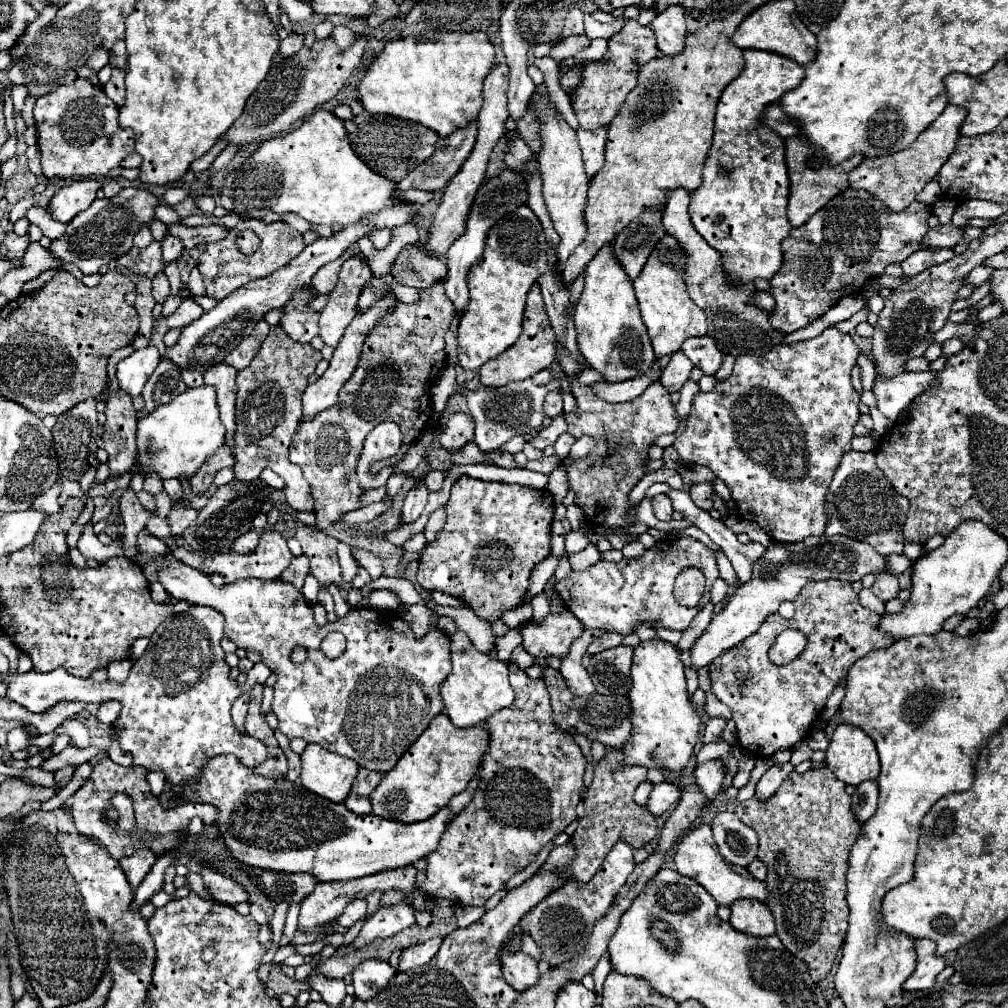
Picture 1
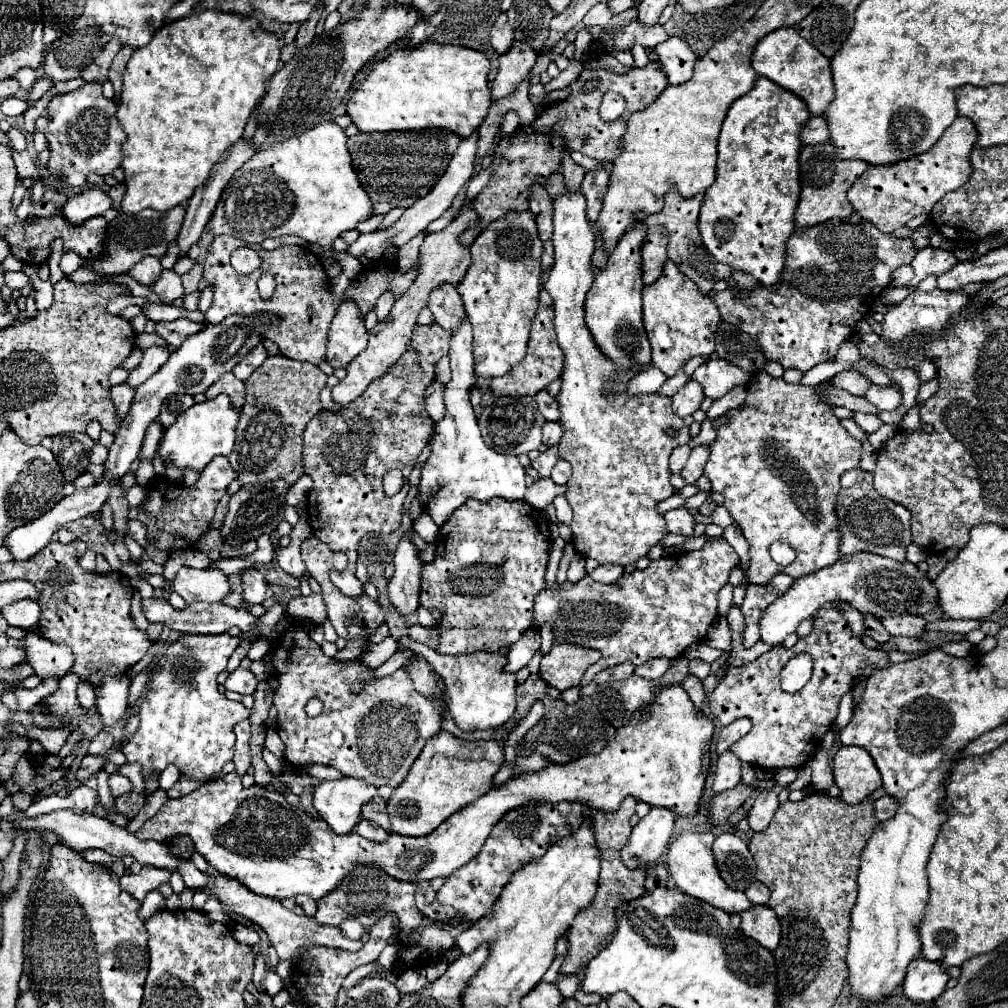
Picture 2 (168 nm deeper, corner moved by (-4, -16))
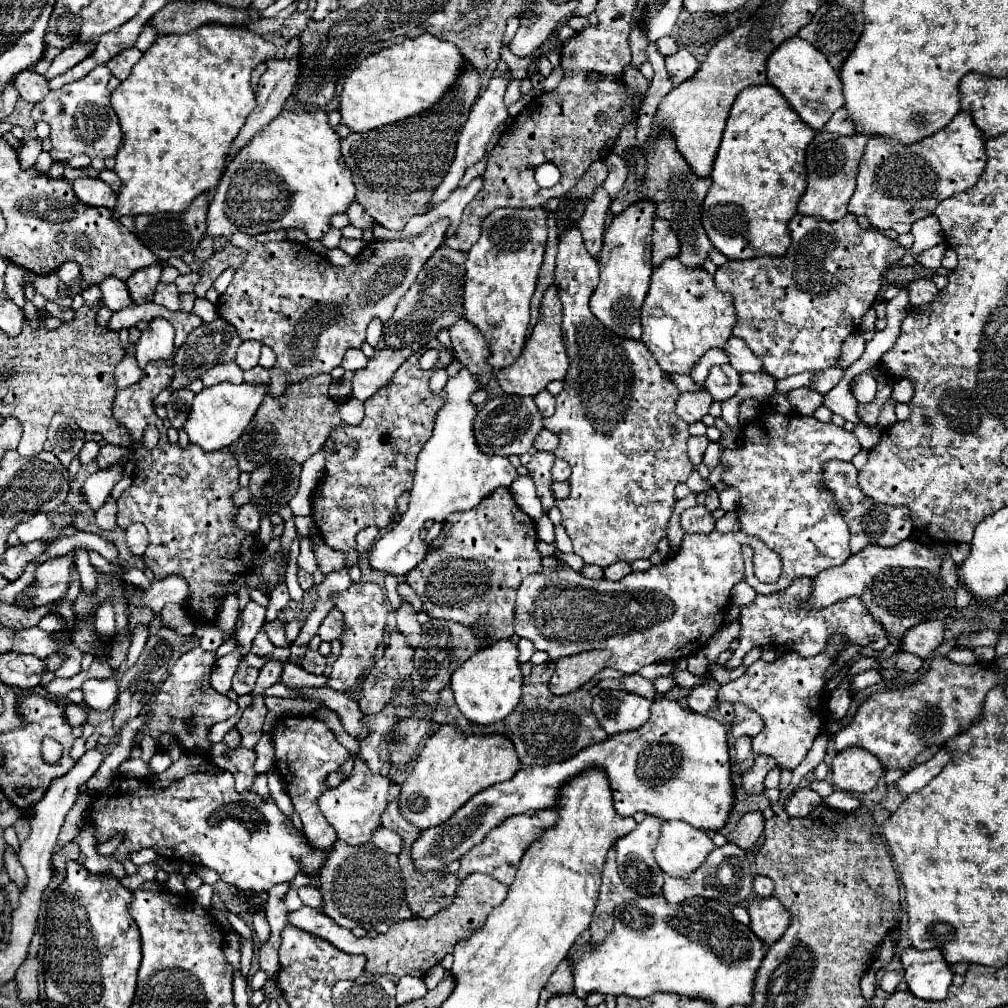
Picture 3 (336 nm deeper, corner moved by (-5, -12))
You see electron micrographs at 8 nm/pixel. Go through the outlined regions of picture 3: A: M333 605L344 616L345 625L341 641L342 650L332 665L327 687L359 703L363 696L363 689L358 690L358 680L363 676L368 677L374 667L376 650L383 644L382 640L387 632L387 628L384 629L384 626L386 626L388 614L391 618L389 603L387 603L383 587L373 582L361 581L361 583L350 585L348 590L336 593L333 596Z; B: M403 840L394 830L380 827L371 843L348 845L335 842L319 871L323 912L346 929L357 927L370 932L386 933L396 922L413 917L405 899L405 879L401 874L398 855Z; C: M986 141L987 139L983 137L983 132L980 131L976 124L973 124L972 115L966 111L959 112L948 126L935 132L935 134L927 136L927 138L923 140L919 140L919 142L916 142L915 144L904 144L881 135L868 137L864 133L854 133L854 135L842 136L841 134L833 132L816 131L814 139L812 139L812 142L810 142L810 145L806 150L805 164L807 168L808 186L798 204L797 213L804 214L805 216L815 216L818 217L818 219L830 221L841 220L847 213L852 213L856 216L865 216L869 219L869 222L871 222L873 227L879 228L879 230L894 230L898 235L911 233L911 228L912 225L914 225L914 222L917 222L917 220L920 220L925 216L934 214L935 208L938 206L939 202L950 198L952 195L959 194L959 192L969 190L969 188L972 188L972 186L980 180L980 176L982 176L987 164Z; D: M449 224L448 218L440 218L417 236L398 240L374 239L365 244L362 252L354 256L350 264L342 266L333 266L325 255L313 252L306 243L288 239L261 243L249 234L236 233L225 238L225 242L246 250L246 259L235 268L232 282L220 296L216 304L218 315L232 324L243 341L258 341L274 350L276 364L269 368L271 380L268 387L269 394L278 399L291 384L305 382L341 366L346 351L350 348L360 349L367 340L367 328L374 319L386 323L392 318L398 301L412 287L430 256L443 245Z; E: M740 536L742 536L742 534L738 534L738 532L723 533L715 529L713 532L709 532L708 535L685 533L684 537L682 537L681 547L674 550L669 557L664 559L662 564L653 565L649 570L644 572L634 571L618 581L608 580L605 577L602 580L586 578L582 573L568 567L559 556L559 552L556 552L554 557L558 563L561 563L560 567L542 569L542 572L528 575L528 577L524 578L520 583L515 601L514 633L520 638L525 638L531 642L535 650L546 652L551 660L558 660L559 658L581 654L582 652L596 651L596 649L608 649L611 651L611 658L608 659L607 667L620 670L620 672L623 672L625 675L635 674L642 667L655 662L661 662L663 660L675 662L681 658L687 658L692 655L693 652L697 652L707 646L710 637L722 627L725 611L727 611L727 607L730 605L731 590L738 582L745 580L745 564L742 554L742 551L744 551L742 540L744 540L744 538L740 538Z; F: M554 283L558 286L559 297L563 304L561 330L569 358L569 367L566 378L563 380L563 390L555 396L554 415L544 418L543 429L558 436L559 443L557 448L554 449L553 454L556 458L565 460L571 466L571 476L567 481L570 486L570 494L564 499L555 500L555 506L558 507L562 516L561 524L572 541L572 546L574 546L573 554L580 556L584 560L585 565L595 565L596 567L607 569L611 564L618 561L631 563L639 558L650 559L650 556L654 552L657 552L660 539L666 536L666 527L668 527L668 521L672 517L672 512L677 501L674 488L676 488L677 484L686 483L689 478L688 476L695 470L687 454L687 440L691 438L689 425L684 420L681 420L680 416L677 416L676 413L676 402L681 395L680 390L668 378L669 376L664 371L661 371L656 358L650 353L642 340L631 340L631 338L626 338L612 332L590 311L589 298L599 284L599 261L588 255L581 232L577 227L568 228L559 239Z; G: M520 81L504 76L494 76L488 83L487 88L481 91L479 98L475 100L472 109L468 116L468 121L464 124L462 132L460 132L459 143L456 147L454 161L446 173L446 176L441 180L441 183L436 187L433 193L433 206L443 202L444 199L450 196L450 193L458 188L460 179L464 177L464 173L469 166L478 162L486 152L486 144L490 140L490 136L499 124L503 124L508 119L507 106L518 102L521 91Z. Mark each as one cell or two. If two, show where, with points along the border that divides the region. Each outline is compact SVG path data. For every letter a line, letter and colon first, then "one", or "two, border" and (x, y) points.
A: one
B: two, border (371, 843), (389, 853), (397, 855)
C: two, border (869, 137), (858, 162), (855, 187), (846, 207), (848, 212)
D: one
E: one
F: one
G: two, border (510, 78), (503, 95), (503, 101), (507, 105)

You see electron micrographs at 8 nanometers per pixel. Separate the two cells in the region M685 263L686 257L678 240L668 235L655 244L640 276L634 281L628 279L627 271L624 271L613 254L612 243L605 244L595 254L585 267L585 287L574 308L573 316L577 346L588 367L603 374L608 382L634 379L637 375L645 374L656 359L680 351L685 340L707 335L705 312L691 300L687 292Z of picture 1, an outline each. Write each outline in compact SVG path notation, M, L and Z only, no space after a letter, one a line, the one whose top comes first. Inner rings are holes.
M665 235L651 251L640 276L633 281L633 288L643 322L651 340L656 359L680 351L685 340L706 336L708 324L705 312L691 300L684 279L686 257L678 240Z
M612 243L605 244L584 270L585 287L574 308L573 322L576 342L584 361L605 376L608 382L634 379L646 373L656 360L651 340L642 320L633 288L612 251Z

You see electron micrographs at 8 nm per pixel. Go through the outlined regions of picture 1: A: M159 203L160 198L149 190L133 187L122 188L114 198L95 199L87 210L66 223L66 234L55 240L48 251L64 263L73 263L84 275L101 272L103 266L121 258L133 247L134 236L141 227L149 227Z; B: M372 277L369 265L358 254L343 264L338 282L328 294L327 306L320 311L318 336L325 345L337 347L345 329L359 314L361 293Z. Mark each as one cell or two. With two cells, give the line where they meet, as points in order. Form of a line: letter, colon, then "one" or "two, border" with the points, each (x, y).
A: one
B: one

